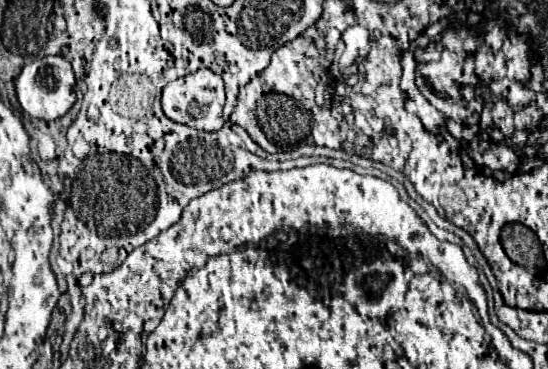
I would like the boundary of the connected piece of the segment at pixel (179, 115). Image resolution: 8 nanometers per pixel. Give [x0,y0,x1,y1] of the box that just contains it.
[161,69,225,131]

